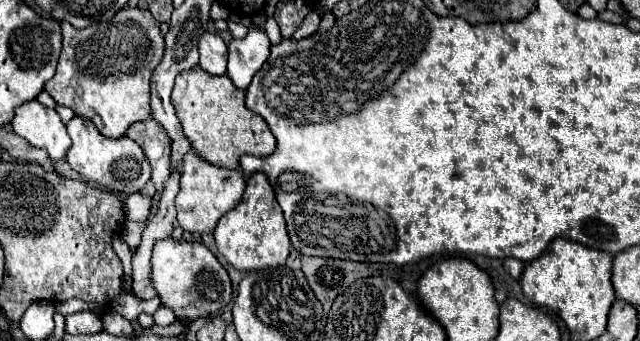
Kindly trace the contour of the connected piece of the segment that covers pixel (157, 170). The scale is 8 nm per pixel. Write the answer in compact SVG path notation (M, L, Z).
M146 119L146 121L134 123L126 135L144 149L144 155L152 165L152 181L156 185L156 195L154 195L152 203L156 203L158 193L162 193L162 189L164 189L164 181L168 181L168 177L170 177L168 133L164 133L160 129L160 123L156 123L156 119Z

